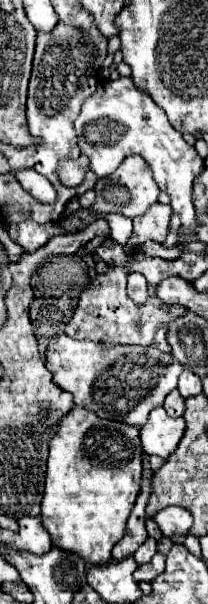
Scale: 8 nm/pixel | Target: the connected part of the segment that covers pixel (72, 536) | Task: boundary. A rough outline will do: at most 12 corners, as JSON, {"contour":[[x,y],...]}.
{"contour":[[72,408],[50,440],[42,522],[100,566],[142,478],[136,426]]}

